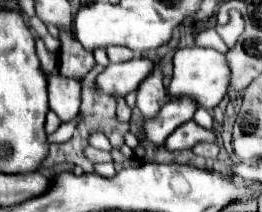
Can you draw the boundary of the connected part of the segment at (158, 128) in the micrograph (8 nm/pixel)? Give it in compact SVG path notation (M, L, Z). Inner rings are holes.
M180 98L180 100L168 100L166 106L160 110L160 114L152 120L144 122L144 136L148 142L152 142L154 146L162 146L164 140L184 122L192 120L194 112L200 106L188 98Z

